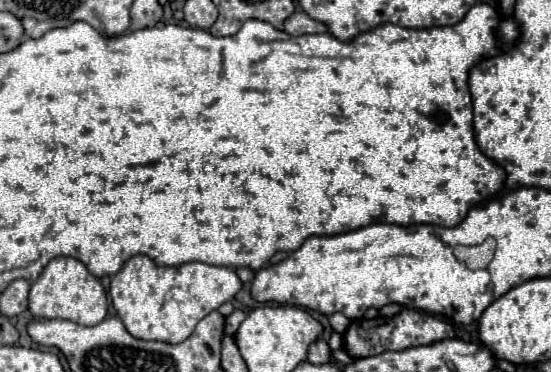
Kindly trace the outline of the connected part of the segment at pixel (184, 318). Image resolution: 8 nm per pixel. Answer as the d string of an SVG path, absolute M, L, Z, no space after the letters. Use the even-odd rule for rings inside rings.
M147 255L125 261L121 271L111 277L109 297L125 329L137 339L165 343L185 341L195 325L241 289L241 281L231 267L207 263L185 263L179 267L159 267Z

